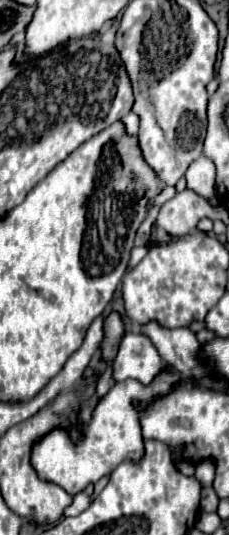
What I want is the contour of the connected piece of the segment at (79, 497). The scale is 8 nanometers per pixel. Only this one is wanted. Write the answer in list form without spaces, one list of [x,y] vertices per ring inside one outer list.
[[[77,493],[75,497],[73,497],[73,503],[71,503],[71,507],[67,507],[65,509],[65,517],[75,517],[77,513],[83,513],[87,507],[89,507],[89,495],[87,493]]]

